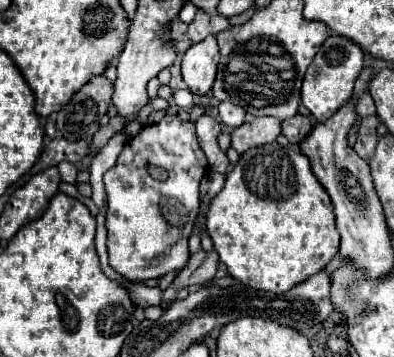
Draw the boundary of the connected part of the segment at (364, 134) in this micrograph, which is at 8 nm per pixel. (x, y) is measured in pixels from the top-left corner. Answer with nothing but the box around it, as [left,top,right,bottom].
[353,115,377,161]

